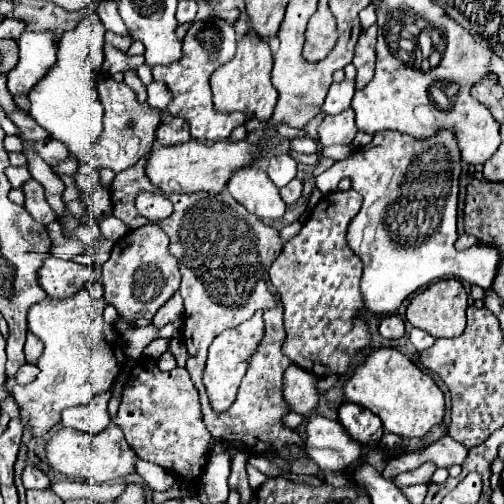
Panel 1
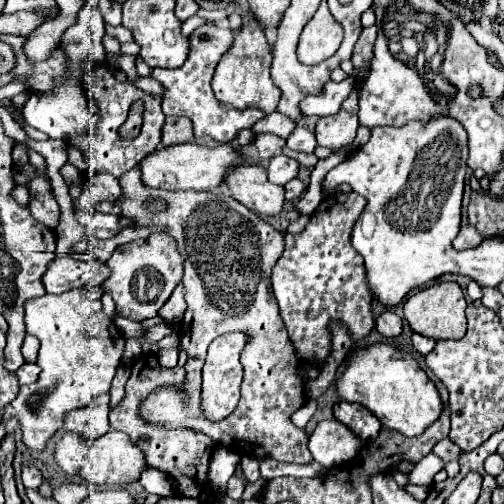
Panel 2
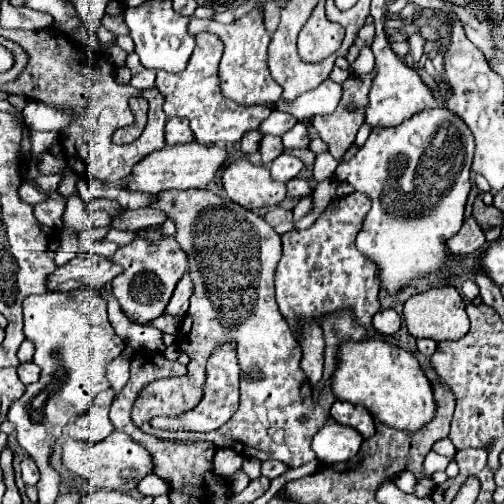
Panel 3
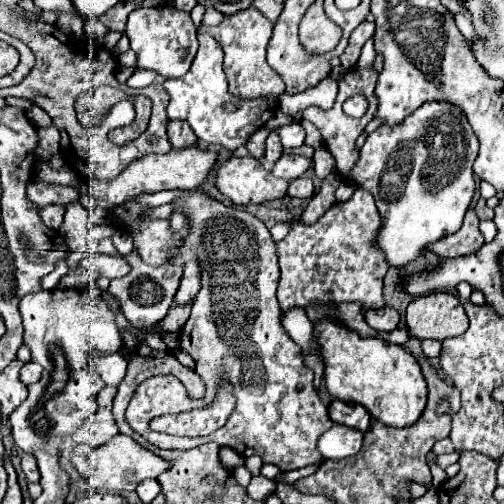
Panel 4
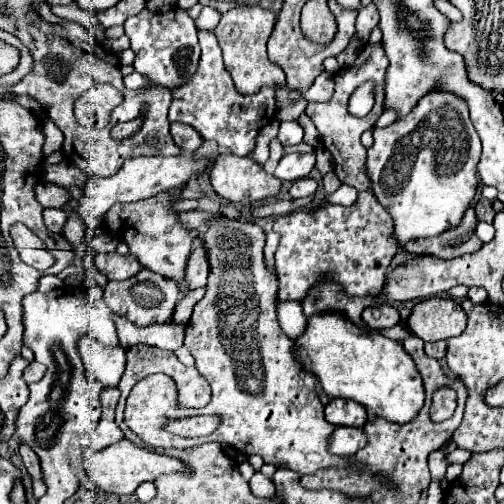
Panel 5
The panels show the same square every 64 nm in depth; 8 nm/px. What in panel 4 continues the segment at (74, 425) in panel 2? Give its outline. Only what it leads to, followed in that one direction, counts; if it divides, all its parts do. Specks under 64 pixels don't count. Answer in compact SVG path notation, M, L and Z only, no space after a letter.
M106 386L98 394L98 412L92 418L92 424L88 426L88 446L98 448L100 444L106 444L110 438L118 434L114 416L112 416L112 400L116 396L116 390L112 386Z

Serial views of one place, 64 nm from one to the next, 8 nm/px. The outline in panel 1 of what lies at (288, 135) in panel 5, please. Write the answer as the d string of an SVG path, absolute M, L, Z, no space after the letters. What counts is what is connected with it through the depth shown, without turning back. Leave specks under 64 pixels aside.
M300 136L300 138L290 140L290 148L296 152L302 152L302 154L314 154L314 152L318 152L318 142L308 136Z

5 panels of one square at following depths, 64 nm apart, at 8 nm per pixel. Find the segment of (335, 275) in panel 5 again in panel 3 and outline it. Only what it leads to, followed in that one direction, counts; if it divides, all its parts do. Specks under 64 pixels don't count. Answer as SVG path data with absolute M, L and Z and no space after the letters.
M360 192L334 198L310 228L292 230L282 236L282 258L276 270L276 300L292 332L298 328L300 316L314 320L316 316L342 308L352 308L356 322L370 328L372 316L380 310L380 278L376 264L354 244L370 204L370 198Z

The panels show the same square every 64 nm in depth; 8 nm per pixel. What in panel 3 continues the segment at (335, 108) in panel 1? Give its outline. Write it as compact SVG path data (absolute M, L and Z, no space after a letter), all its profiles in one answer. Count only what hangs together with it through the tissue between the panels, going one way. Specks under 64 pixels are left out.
M324 80L318 88L300 94L292 102L286 102L284 98L280 98L276 102L276 108L292 114L296 120L302 122L308 116L328 114L328 112L336 110L338 102L340 102L340 84L336 84L332 80Z

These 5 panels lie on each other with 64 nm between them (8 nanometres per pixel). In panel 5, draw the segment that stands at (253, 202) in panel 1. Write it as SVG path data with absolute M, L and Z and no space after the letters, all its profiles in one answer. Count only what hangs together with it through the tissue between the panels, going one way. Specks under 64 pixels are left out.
M220 154L212 162L210 184L218 196L240 204L276 196L282 188L282 182L266 174L252 158L238 158L234 154Z

